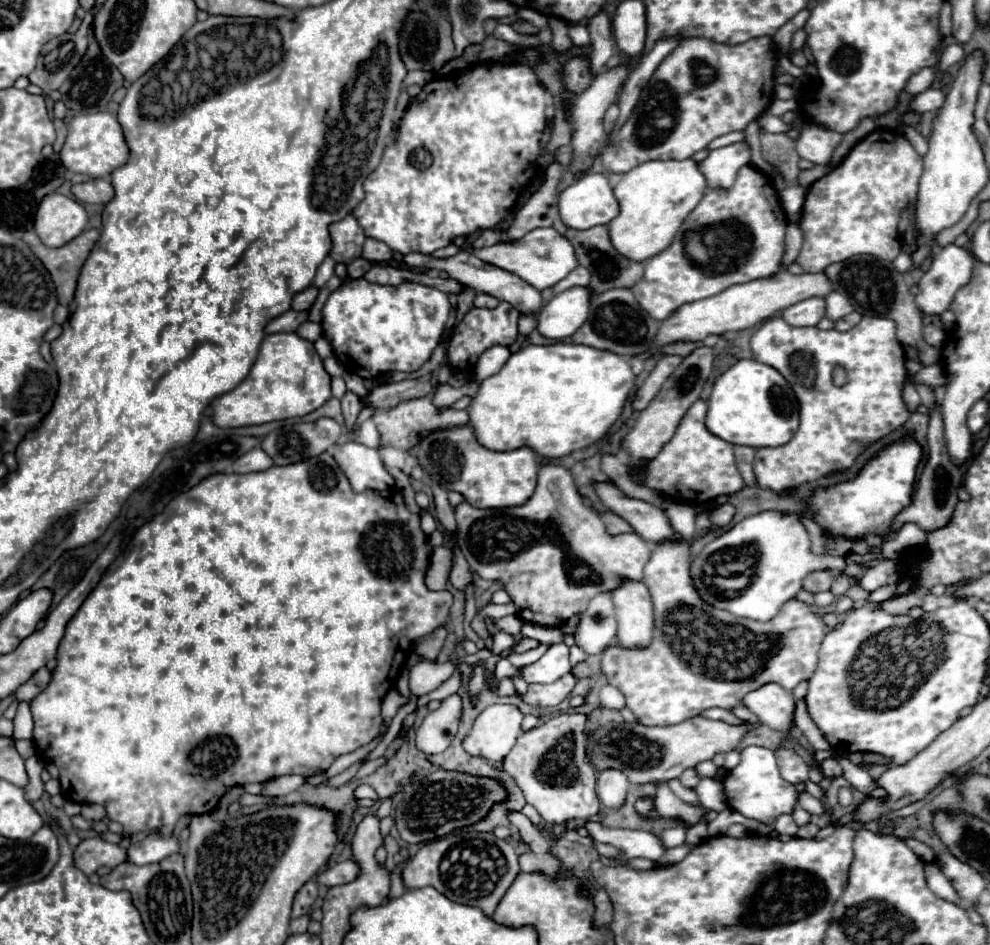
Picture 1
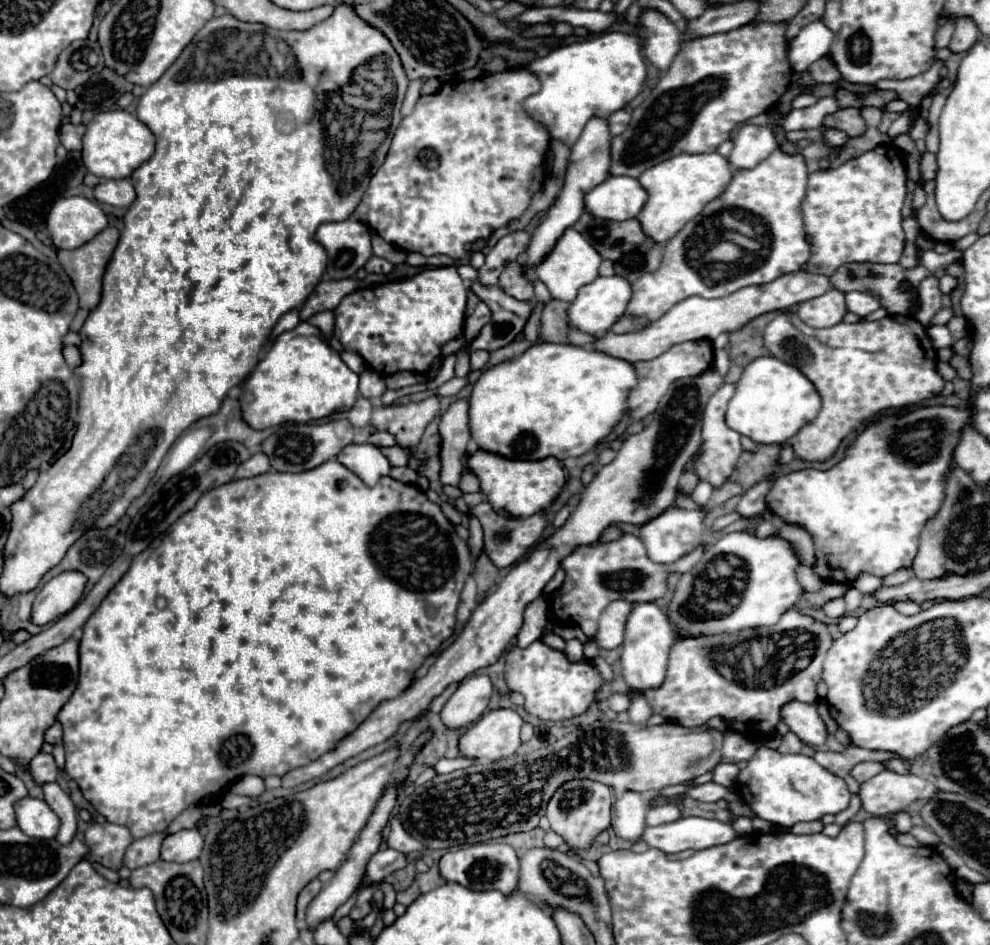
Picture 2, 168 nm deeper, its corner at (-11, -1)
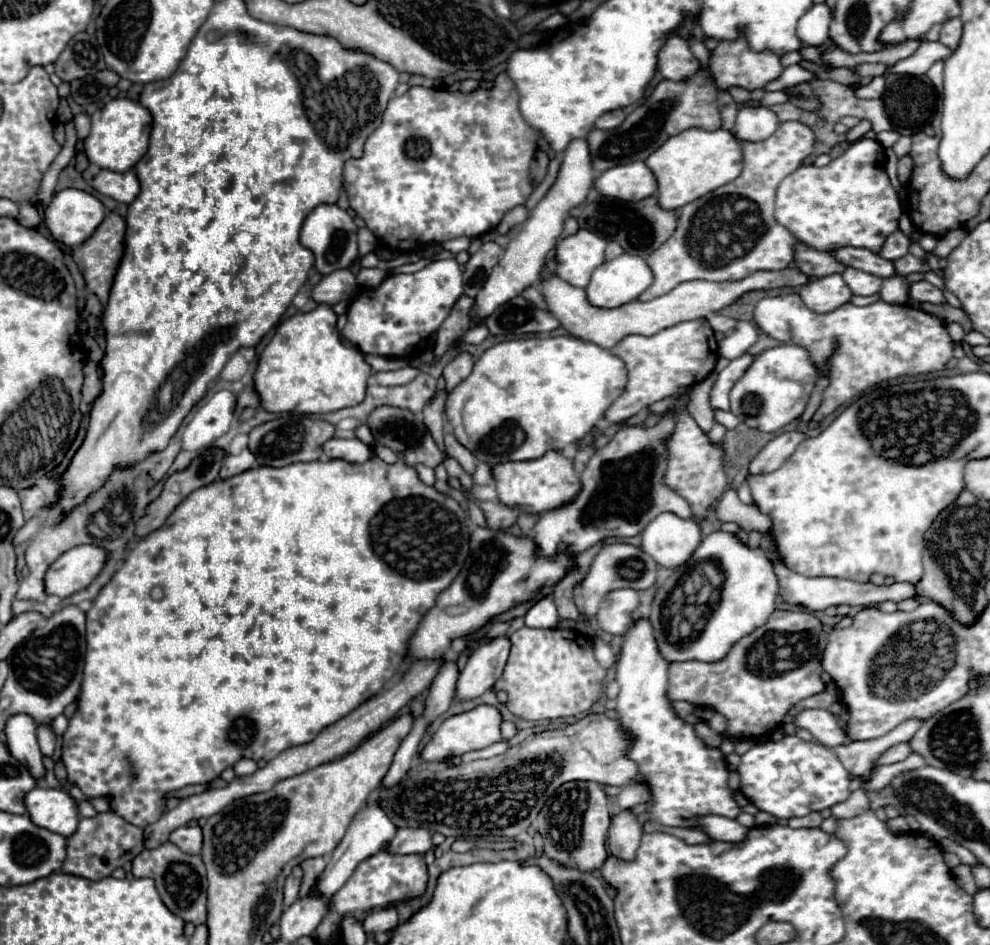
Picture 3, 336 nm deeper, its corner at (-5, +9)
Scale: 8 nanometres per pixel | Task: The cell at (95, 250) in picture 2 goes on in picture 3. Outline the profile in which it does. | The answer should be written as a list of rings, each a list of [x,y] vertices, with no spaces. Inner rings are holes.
[[[109,212],[105,216],[105,220],[101,222],[101,226],[95,230],[95,234],[85,244],[81,244],[79,248],[73,250],[73,260],[77,262],[79,270],[83,272],[87,290],[95,292],[103,306],[109,300],[109,292],[111,292],[111,286],[113,286],[113,276],[117,274],[117,264],[121,262],[123,252],[125,252],[125,220],[115,212]]]

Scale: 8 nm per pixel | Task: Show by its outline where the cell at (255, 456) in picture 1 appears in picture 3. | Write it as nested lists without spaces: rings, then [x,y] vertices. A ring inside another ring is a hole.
[[[243,450],[241,454],[229,454],[221,466],[221,472],[219,472],[219,478],[233,478],[249,468],[255,466],[255,456],[249,452],[249,450]]]

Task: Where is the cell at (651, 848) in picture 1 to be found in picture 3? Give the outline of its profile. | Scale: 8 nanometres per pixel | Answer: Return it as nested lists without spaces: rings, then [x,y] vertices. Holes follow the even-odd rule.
[[[703,816],[703,818],[699,818],[699,826],[713,840],[723,840],[723,842],[731,842],[731,844],[747,840],[747,832],[749,832],[749,828],[741,826],[737,820],[723,818],[723,816]]]

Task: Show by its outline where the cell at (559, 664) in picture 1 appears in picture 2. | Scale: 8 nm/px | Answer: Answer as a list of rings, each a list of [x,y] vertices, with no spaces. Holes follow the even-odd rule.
[[[575,638],[567,642],[567,646],[565,646],[563,652],[567,654],[567,658],[571,658],[571,662],[585,662],[585,656],[583,656],[583,644],[581,644],[579,640],[575,640]]]

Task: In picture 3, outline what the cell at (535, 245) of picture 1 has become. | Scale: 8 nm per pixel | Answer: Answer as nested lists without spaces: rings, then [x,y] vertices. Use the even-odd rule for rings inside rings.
[[[579,230],[557,244],[557,276],[577,288],[587,288],[591,274],[605,262],[607,242],[601,236]]]

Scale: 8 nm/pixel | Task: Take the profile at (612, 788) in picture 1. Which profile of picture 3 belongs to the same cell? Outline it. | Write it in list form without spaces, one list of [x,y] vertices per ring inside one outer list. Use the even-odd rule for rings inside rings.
[[[621,810],[611,816],[609,828],[609,850],[619,860],[635,860],[643,830],[631,810]]]

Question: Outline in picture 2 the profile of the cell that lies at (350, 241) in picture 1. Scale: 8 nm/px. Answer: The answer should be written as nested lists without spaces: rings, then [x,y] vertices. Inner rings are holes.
[[[359,220],[329,222],[315,234],[329,254],[327,272],[333,280],[351,278],[371,258],[371,230]]]

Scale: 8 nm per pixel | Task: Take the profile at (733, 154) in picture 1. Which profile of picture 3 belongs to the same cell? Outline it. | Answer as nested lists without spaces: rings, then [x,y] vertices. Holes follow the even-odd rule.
[[[743,106],[737,114],[735,136],[743,142],[759,142],[769,138],[779,126],[777,114],[765,106]]]

